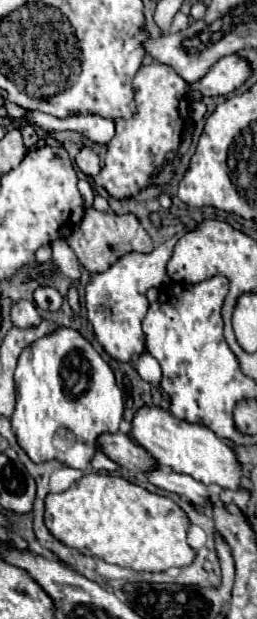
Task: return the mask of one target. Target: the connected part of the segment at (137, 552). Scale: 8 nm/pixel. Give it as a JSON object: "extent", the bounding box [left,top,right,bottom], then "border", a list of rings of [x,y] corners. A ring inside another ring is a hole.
{"extent":[45,473,195,571],"border":[[[85,473],[67,491],[47,495],[45,525],[65,545],[133,571],[187,567],[195,551],[187,543],[189,517],[169,497],[149,493],[123,477]]]}

